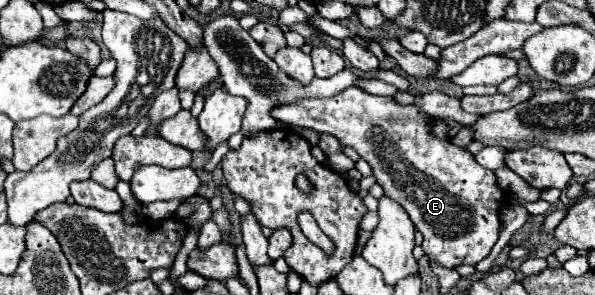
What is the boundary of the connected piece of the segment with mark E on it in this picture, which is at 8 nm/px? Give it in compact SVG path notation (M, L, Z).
M355 87L331 99L311 99L279 105L279 109L275 109L275 119L297 127L309 127L317 133L329 133L337 137L343 147L353 147L371 165L371 171L383 191L409 213L415 229L419 229L423 235L425 255L437 265L447 269L453 269L461 263L477 265L497 243L501 211L511 201L509 193L499 187L495 173L481 167L467 149L453 145L451 139L437 137L433 133L433 117L421 111L417 105L401 105L393 97L377 97Z

